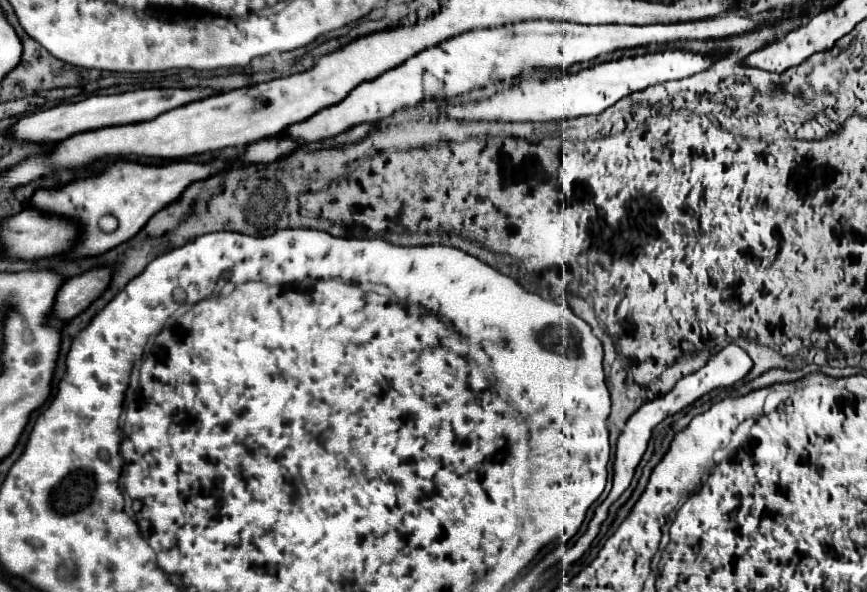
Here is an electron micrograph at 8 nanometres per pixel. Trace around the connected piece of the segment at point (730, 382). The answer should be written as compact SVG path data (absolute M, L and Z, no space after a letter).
M727 345L727 347L721 349L717 355L713 355L703 369L699 369L699 371L693 373L693 375L683 377L683 379L675 385L673 391L669 391L667 395L657 397L657 399L645 403L635 415L631 415L631 419L625 423L623 433L621 433L621 437L619 437L619 441L617 441L613 489L611 489L609 497L607 497L599 507L611 507L611 505L619 499L619 495L629 487L629 483L631 483L631 479L633 479L633 475L635 475L635 469L637 469L637 465L639 465L639 461L641 461L641 457L643 457L643 453L645 453L645 449L647 449L647 441L649 441L651 429L653 429L655 425L659 425L663 419L667 419L667 417L683 411L687 405L691 405L693 401L697 401L699 397L703 397L705 393L709 393L709 391L713 391L713 389L733 387L737 381L741 381L741 379L751 371L751 367L753 367L753 361L751 361L751 357L749 357L741 347L737 347L737 345Z

